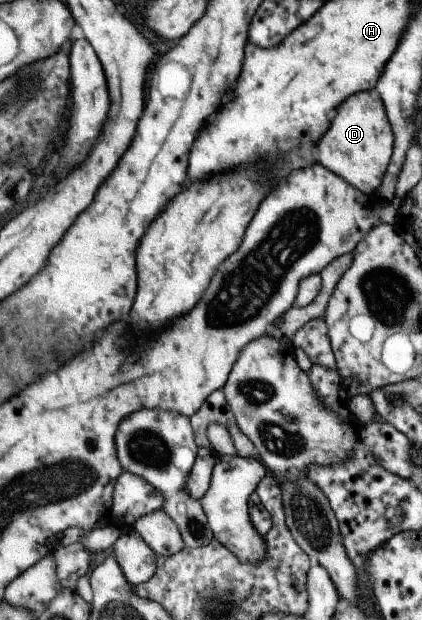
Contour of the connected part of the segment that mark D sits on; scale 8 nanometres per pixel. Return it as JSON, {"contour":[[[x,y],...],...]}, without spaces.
{"contour":[[[357,92],[345,98],[335,108],[335,116],[317,144],[317,162],[353,188],[357,188],[361,194],[374,198],[389,164],[392,140],[393,135],[383,104],[369,92]]]}

